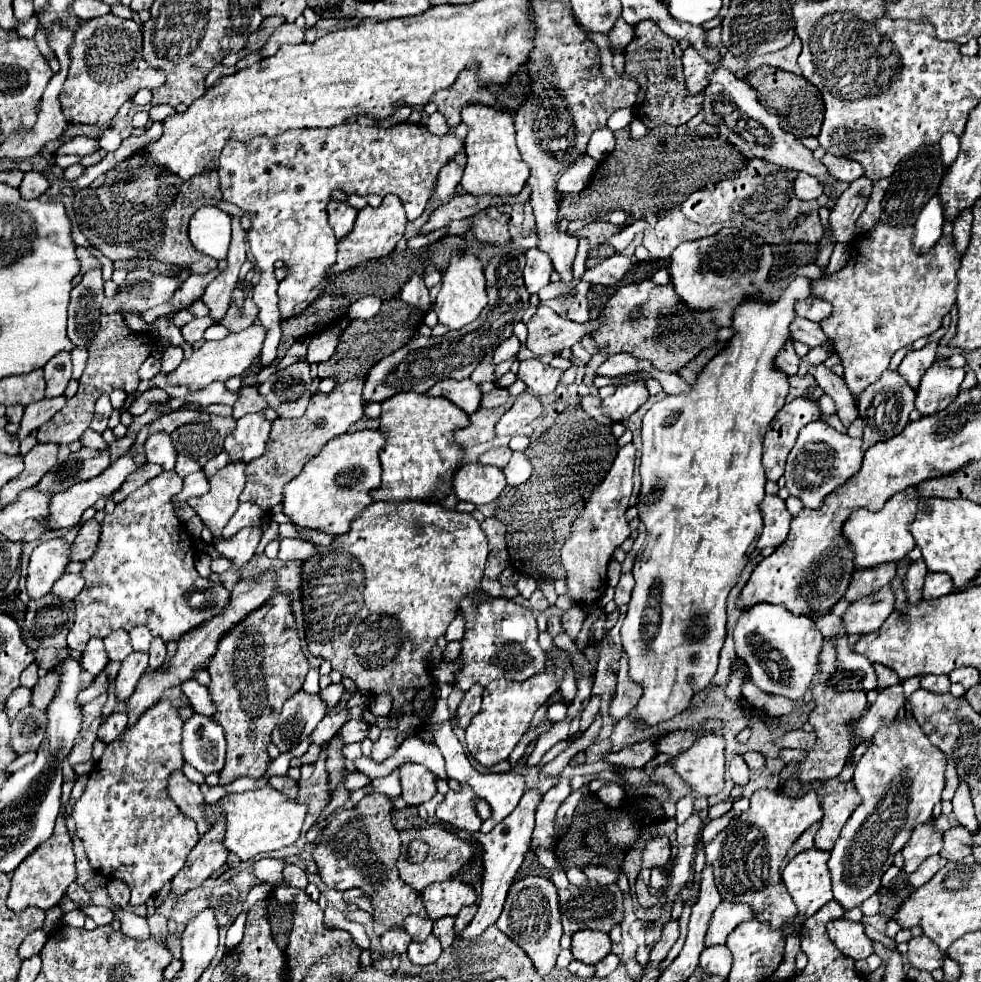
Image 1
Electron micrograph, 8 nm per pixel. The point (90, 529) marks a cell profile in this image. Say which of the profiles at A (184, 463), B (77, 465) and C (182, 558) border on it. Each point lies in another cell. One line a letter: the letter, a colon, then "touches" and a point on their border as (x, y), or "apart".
A: apart
B: apart
C: touches (96, 544)

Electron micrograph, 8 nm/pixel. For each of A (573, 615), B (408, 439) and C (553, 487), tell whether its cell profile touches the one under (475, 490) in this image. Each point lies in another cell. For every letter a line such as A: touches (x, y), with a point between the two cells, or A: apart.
A: apart
B: touches (452, 477)
C: touches (501, 492)

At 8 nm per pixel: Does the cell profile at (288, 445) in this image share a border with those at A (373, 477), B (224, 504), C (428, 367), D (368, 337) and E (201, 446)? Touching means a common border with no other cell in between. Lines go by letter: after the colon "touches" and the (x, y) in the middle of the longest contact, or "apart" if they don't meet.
A: touches (308, 460)
B: touches (245, 483)
C: touches (362, 391)
D: touches (350, 379)
E: apart

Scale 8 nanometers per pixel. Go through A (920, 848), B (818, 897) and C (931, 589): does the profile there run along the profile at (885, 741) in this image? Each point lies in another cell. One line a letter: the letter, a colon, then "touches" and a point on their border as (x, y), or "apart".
A: touches (912, 830)
B: touches (830, 875)
C: apart

